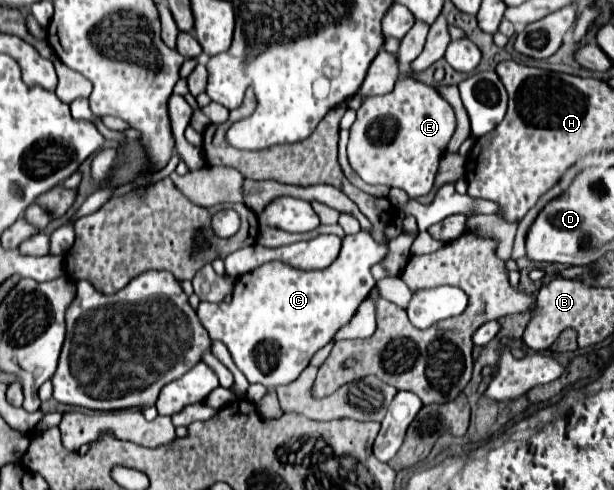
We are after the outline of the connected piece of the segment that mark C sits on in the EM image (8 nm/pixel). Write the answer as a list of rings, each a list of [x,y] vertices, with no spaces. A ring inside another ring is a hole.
[[[359,232],[355,236],[345,236],[339,258],[323,270],[295,270],[283,262],[271,262],[267,266],[259,266],[251,274],[243,274],[237,278],[231,302],[209,304],[201,302],[197,308],[199,320],[203,328],[209,332],[209,338],[221,340],[235,366],[243,372],[249,384],[263,384],[265,388],[277,388],[287,382],[293,382],[309,364],[313,354],[321,350],[331,338],[337,334],[339,328],[351,322],[359,304],[369,296],[371,288],[375,286],[375,278],[371,276],[371,266],[381,264],[389,256],[389,246],[379,244],[373,240],[369,232]]]

